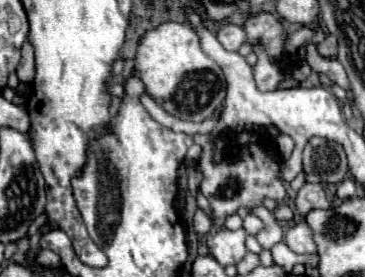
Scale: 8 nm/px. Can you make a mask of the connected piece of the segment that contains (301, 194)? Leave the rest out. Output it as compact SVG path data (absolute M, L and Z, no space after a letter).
M304 183L304 187L296 195L296 207L298 207L298 213L306 215L312 209L328 209L330 203L326 201L324 189L320 183Z

